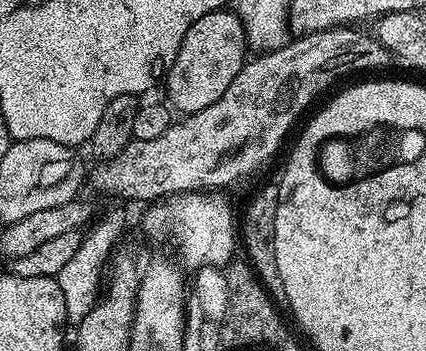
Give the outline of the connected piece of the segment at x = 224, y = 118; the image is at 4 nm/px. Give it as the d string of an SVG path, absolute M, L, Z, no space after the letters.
M340 28L303 33L286 40L279 49L250 56L239 75L235 75L235 83L231 83L231 87L227 87L227 91L223 91L223 95L211 103L211 107L203 107L203 111L174 120L173 125L155 139L130 141L129 146L119 155L102 160L94 173L92 170L91 185L93 181L99 192L110 193L113 197L130 197L133 201L153 203L179 193L221 191L224 185L233 185L251 176L260 165L267 164L280 151L289 128L332 81L347 76L349 72L377 69L387 61L385 48L378 43L376 36L372 32L364 33L361 29L364 28L350 28L349 37L341 37Z

